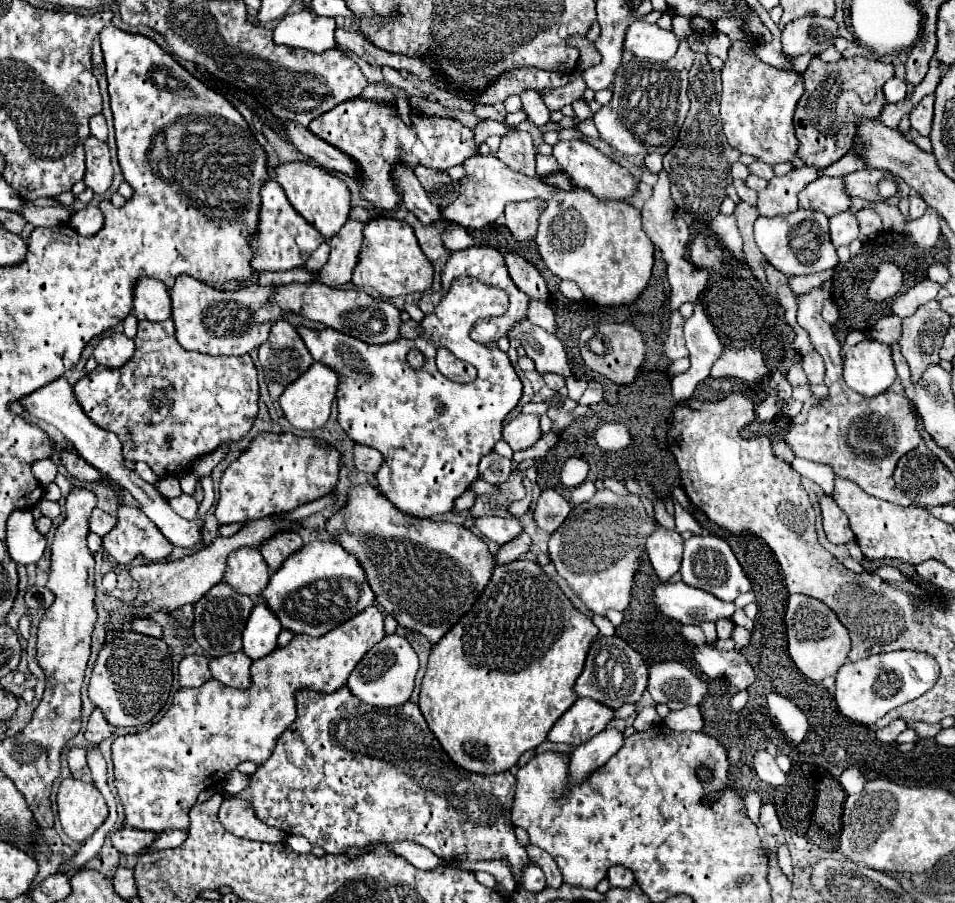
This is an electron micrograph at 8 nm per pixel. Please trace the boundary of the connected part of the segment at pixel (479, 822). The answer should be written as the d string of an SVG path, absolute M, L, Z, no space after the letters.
M341 687L337 691L333 691L331 695L323 695L323 693L315 693L311 689L303 689L297 695L297 719L295 723L291 723L291 727L277 739L275 751L273 755L259 765L259 769L253 773L253 779L249 783L249 787L245 791L241 791L237 797L247 799L253 809L255 815L259 815L259 819L263 823L267 823L269 827L281 829L287 835L303 835L309 839L311 845L315 847L323 847L327 853L343 853L345 847L365 847L367 843L375 843L375 841L413 841L419 843L427 849L431 849L437 857L445 859L445 861L483 861L483 859L507 859L513 867L513 875L515 881L521 875L523 863L527 863L527 851L525 847L517 841L515 831L513 831L513 823L511 823L511 805L513 805L513 795L515 795L515 783L517 779L507 771L507 773L499 773L499 775L475 775L469 771L463 771L461 767L457 767L455 763L451 763L449 755L441 749L439 741L435 739L435 735L429 731L419 707L411 701L407 701L405 705L399 707L371 707L367 703L361 703L359 699L355 699L347 687Z

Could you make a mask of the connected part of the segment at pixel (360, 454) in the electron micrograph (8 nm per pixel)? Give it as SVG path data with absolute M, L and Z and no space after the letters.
M355 445L355 467L363 473L373 473L379 471L383 463L383 455L379 451L375 451L373 447L367 445Z

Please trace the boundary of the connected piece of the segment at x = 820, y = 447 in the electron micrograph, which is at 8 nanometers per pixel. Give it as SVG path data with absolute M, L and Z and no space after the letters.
M821 287L797 295L797 323L809 333L817 353L825 359L825 385L829 387L829 397L827 401L813 405L807 415L807 423L791 427L785 441L797 457L829 463L839 477L847 477L859 483L859 487L869 495L903 507L911 505L911 499L895 487L895 481L891 477L899 457L921 443L921 435L915 431L915 421L909 411L909 399L891 391L865 399L847 387L841 375L841 345L835 339L831 327L821 319L823 303L829 297L831 293Z

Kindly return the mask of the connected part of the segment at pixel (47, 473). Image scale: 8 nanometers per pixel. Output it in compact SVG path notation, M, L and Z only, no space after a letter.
M39 459L39 461L35 461L31 465L31 471L39 479L41 485L51 483L55 479L55 475L57 475L57 467L55 467L55 463L51 459Z

